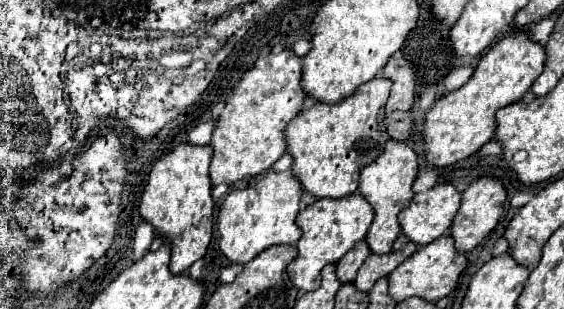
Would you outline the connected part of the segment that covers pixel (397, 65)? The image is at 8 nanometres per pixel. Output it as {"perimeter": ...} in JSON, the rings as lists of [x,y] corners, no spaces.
{"perimeter":[[[393,56],[385,64],[381,74],[393,82],[391,96],[385,104],[385,114],[391,114],[395,110],[401,110],[401,112],[409,110],[415,98],[415,74],[411,64],[401,56]]]}

